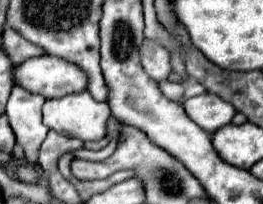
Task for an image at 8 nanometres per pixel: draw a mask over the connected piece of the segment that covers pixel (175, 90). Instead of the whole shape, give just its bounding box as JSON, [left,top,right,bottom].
[160,81,184,103]

